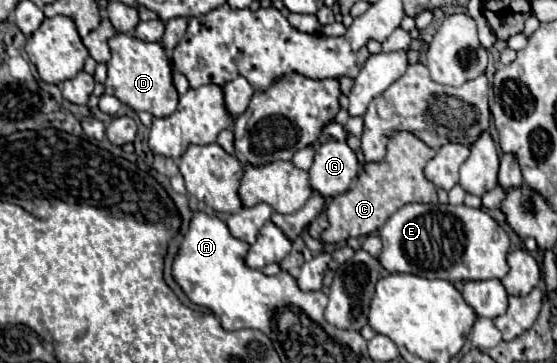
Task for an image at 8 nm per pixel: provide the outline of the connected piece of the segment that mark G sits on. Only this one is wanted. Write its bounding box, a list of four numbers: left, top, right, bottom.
[310,140,358,196]

